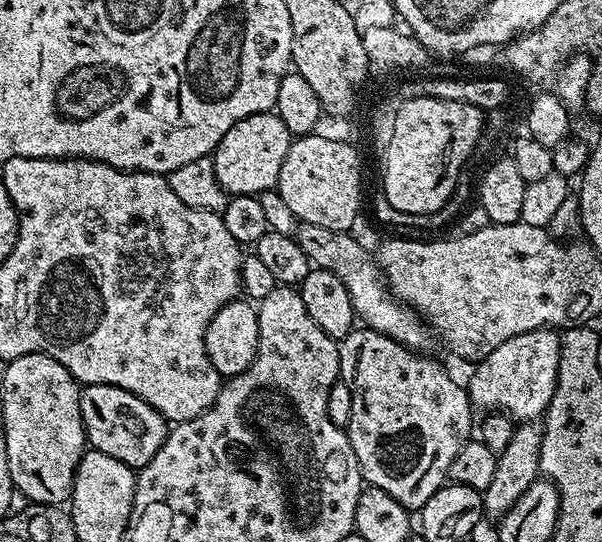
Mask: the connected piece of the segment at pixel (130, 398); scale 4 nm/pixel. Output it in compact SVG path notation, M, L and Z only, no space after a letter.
M87 384L80 392L80 408L87 446L98 453L106 453L106 457L114 457L114 461L122 461L122 465L133 469L144 467L150 457L162 449L170 430L168 420L162 417L162 413L158 413L158 409L146 405L146 401L134 393L118 389L114 385Z

